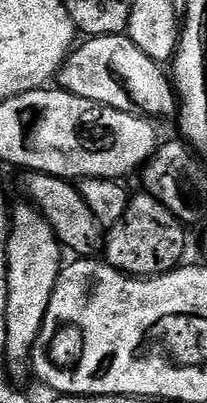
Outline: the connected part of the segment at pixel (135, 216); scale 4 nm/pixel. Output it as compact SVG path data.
M133 193L128 199L122 220L107 227L102 242L103 261L123 274L138 278L169 274L185 261L184 230L185 223L177 220L170 208L162 208L162 204L158 204L158 200L149 194Z

